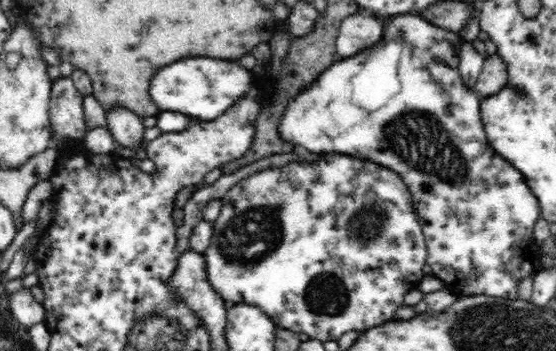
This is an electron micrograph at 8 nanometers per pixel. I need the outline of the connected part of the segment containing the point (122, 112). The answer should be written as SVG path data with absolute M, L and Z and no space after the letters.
M111 105L105 111L108 130L120 146L145 150L142 146L145 128L136 112L120 105Z

